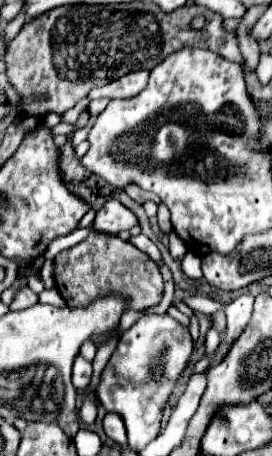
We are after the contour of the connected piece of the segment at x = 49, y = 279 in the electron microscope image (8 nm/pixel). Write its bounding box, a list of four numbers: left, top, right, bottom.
[40,260,56,290]

